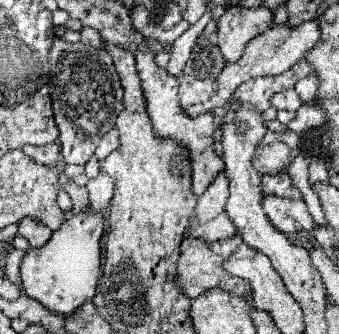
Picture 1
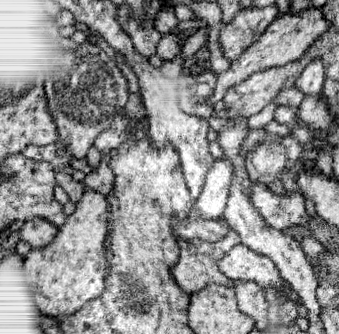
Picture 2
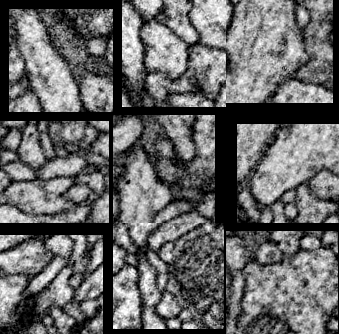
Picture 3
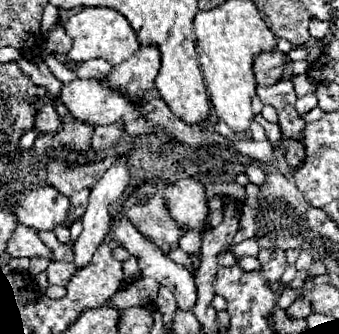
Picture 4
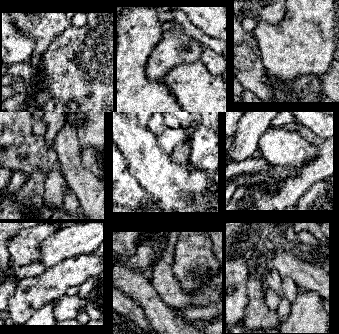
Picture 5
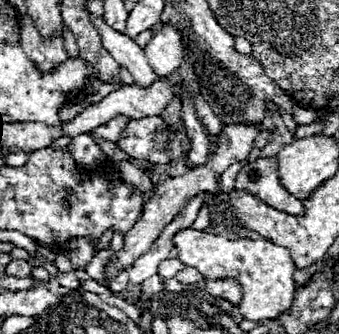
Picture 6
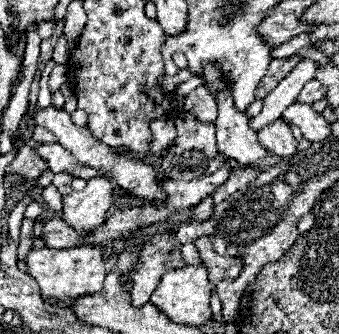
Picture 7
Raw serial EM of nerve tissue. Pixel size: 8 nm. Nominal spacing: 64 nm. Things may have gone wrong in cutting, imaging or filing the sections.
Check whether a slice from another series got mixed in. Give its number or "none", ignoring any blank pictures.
none

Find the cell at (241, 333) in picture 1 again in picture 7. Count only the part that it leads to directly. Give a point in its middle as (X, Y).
(184, 295)

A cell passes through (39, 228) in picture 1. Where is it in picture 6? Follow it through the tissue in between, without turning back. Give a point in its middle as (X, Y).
(226, 288)

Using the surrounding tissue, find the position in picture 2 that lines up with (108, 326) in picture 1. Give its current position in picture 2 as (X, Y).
(114, 320)

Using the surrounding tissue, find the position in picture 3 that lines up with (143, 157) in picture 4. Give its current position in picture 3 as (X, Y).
(146, 145)

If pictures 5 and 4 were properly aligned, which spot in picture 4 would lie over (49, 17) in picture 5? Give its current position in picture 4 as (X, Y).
(61, 134)

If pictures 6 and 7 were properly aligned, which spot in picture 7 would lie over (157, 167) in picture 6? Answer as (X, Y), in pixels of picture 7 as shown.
(169, 154)

